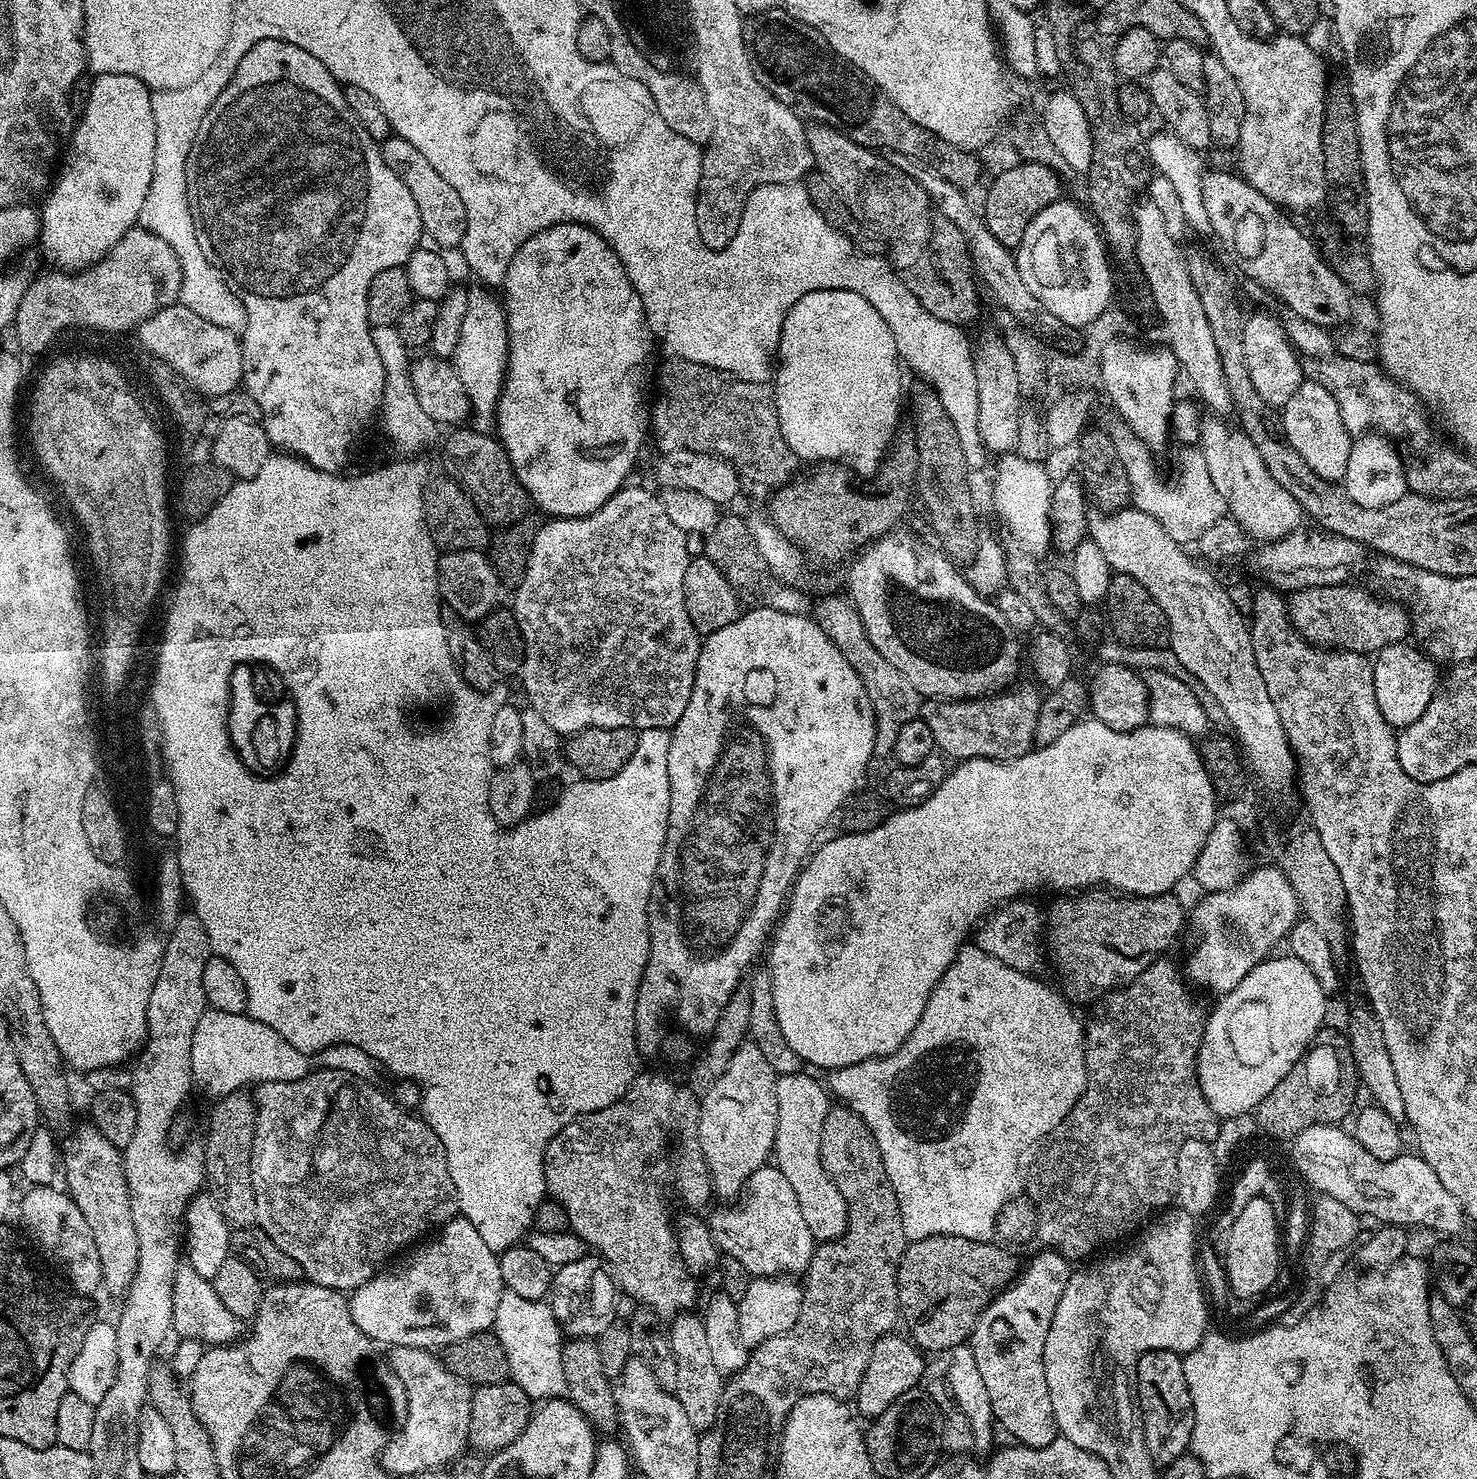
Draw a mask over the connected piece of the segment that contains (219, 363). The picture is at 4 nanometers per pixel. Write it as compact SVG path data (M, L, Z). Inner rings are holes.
M182 303L171 304L169 308L158 310L150 318L140 321L134 335L140 339L143 350L149 357L165 359L176 364L177 368L191 377L196 385L202 386L208 392L235 392L241 387L244 379L244 346L241 337L230 330L222 330L222 326L214 326L214 322L206 322L206 318L194 314Z

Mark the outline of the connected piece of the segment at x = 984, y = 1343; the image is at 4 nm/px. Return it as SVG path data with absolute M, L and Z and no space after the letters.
M1040 1250L1025 1270L1023 1267L1012 1283L984 1307L970 1337L996 1423L1006 1426L1015 1443L1025 1448L1050 1446L1058 1435L1046 1386L1044 1351L1050 1318L1054 1318L1058 1298L1062 1298L1073 1271L1062 1254Z

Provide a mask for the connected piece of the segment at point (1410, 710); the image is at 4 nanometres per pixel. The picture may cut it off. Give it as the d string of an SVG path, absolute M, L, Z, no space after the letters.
M1401 642L1398 644L1387 644L1385 648L1381 648L1375 653L1372 660L1372 677L1374 678L1374 698L1378 702L1378 710L1382 710L1382 718L1393 729L1399 730L1410 726L1414 722L1418 722L1418 718L1422 718L1422 710L1426 710L1426 706L1430 706L1432 695L1436 693L1438 687L1438 676L1436 680L1436 671L1438 665L1419 647L1412 642Z

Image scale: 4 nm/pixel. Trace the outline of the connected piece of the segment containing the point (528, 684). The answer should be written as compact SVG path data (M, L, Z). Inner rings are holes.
M625 486L613 494L601 508L594 510L594 514L575 516L569 520L552 518L547 522L549 524L541 523L536 529L534 542L530 546L530 558L526 562L526 574L514 589L513 596L516 597L510 603L510 611L516 616L518 630L524 640L524 660L520 663L518 679L524 683L525 694L532 699L529 700L530 706L564 736L575 736L587 728L675 728L696 685L694 674L702 643L701 633L690 622L684 605L684 579L690 559L685 533L670 522L663 499L657 493L655 496L644 488L631 486Z

